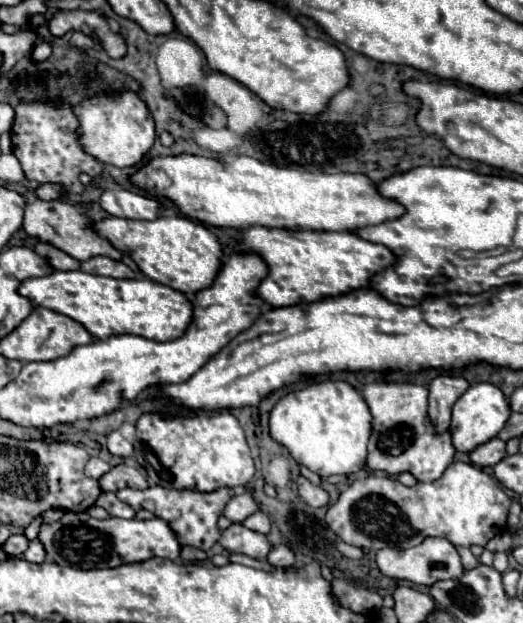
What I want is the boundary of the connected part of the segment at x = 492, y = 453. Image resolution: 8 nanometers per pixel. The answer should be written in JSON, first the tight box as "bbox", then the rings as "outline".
{"bbox":[469,437,507,467],"outline":[[[495,437],[495,439],[491,439],[491,441],[479,445],[475,451],[471,451],[471,453],[469,453],[469,459],[471,459],[471,463],[477,465],[477,467],[493,467],[493,465],[497,465],[505,455],[507,455],[507,453],[505,453],[505,441],[501,441],[501,439]]]}

